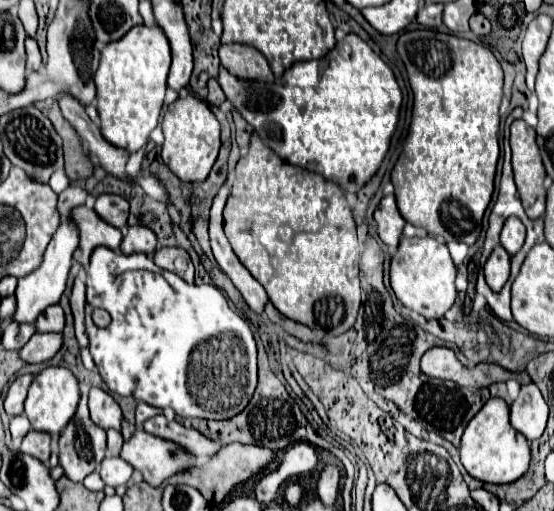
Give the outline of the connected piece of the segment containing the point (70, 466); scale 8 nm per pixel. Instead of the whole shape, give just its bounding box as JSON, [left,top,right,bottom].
[59,396,105,482]

